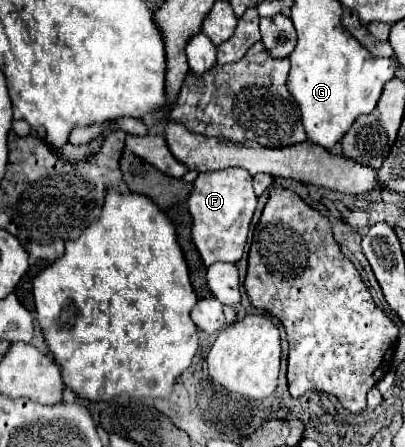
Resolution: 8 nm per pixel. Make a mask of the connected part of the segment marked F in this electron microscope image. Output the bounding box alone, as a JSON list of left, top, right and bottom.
[188,167,258,267]

